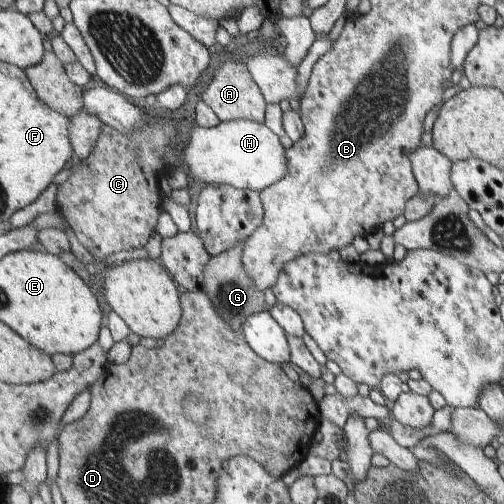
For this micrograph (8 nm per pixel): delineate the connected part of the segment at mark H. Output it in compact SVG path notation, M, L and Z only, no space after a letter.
M249 119L220 122L214 127L197 125L180 148L194 183L199 186L231 185L261 192L288 173L287 150L279 136L263 123Z

